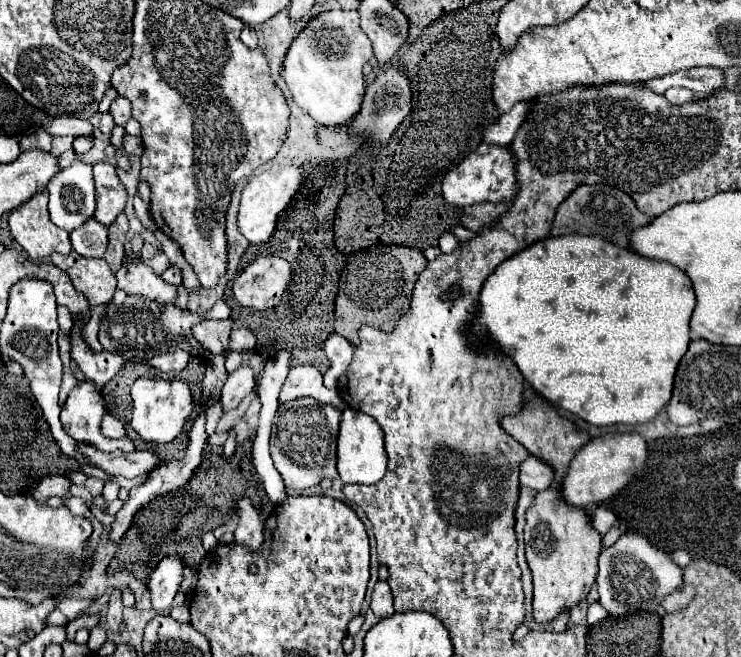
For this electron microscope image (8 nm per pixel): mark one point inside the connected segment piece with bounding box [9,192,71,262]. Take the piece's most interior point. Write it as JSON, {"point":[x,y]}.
{"point":[30,225]}

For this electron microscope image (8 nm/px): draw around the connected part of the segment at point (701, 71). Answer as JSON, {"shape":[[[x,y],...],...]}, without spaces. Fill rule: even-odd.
{"shape":[[[691,68],[643,82],[643,86],[655,94],[665,94],[669,88],[689,88],[695,92],[695,96],[705,96],[707,92],[713,92],[723,84],[725,82],[719,68]]]}

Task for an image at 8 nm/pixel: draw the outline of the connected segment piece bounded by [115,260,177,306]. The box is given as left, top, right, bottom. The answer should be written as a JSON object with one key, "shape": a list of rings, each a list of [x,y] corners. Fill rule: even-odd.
{"shape":[[[141,260],[133,264],[123,264],[121,270],[115,274],[115,278],[117,278],[117,288],[123,290],[127,296],[143,296],[159,306],[175,304],[177,286],[163,282]]]}

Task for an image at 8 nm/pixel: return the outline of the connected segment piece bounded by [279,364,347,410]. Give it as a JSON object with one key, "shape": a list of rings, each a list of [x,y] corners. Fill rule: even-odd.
{"shape":[[[293,366],[289,370],[289,376],[281,388],[281,402],[299,398],[299,396],[311,396],[319,402],[327,402],[333,404],[337,410],[345,410],[347,404],[341,400],[339,392],[335,388],[327,388],[323,384],[322,374],[319,374],[313,366]]]}

